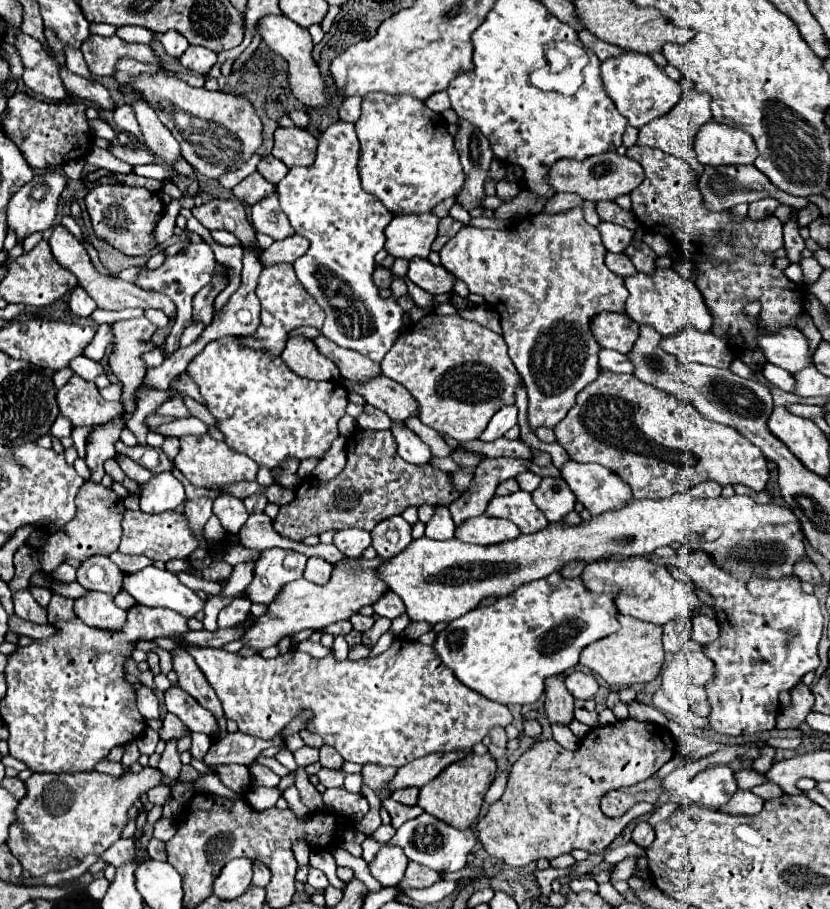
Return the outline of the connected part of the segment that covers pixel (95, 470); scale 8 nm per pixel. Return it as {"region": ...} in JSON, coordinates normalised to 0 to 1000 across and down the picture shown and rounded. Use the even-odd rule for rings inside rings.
{"region":[[[148,455],[124,469],[114,469],[114,473],[110,475],[107,480],[107,488],[105,488],[105,502],[102,502],[102,508],[105,508],[105,515],[110,519],[110,530],[122,530],[124,524],[127,524],[127,517],[124,517],[124,510],[127,506],[131,504],[139,504],[139,484],[143,484],[143,475],[148,471],[151,462],[148,462]]]}

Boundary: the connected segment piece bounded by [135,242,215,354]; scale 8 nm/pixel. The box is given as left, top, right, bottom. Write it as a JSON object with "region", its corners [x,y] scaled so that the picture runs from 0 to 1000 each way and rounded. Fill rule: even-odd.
{"region":[[[249,266],[228,268],[220,277],[211,279],[211,282],[201,282],[199,288],[192,295],[187,295],[187,297],[177,297],[175,293],[167,295],[167,304],[163,308],[163,315],[172,317],[177,321],[201,323],[211,332],[211,337],[213,337],[213,352],[211,352],[211,359],[208,359],[208,363],[206,363],[206,367],[204,367],[204,372],[199,376],[201,389],[208,389],[211,381],[216,381],[216,372],[218,372],[220,363],[233,354],[230,330],[245,315],[249,315],[249,310],[254,310],[257,297],[259,297],[259,282],[257,282],[254,271]]]}

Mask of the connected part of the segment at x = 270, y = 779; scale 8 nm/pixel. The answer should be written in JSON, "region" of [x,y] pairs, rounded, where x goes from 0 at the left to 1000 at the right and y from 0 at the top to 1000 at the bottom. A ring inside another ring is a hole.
{"region":[[[302,840],[300,849],[302,849],[302,856],[305,856],[305,862],[310,862],[310,865],[331,867],[336,862],[336,858],[339,858],[327,845],[322,845],[317,840]]]}

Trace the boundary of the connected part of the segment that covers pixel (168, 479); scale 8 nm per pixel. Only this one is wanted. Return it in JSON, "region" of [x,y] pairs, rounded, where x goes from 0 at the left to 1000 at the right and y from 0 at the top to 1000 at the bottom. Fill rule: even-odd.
{"region":[[[194,519],[172,535],[172,541],[167,546],[167,561],[175,565],[194,565],[211,561],[220,550],[220,532],[206,519]]]}

